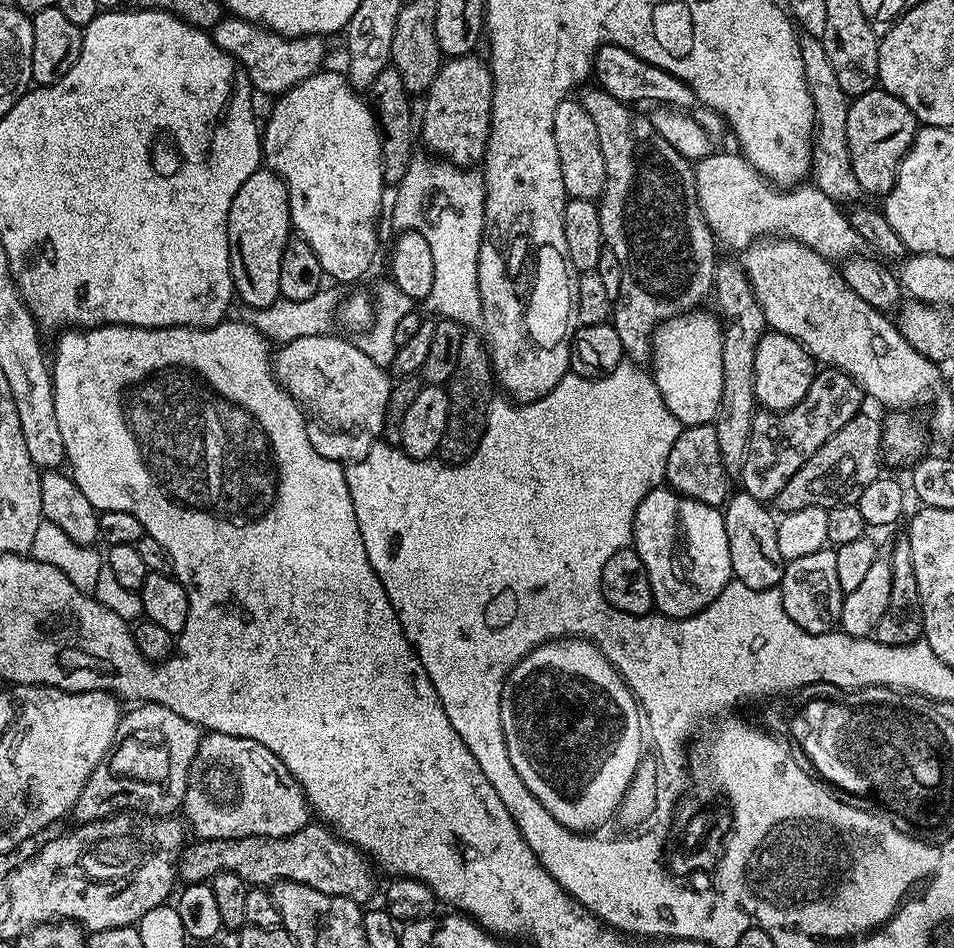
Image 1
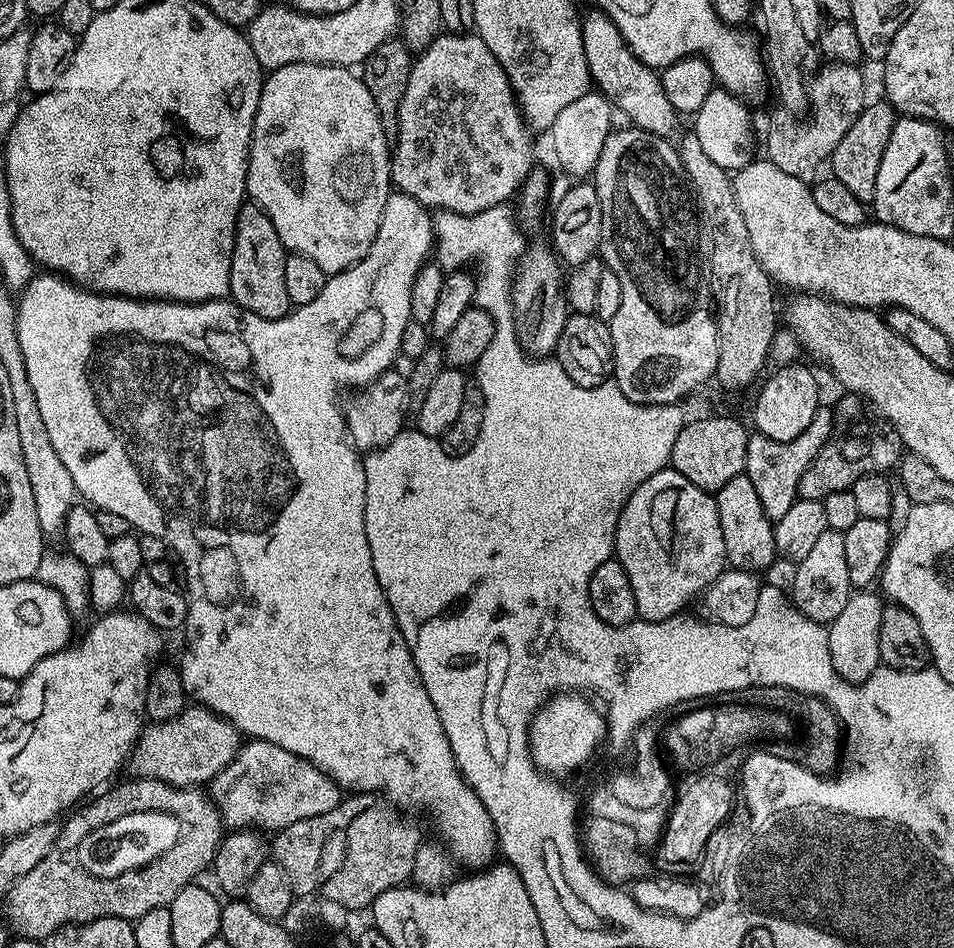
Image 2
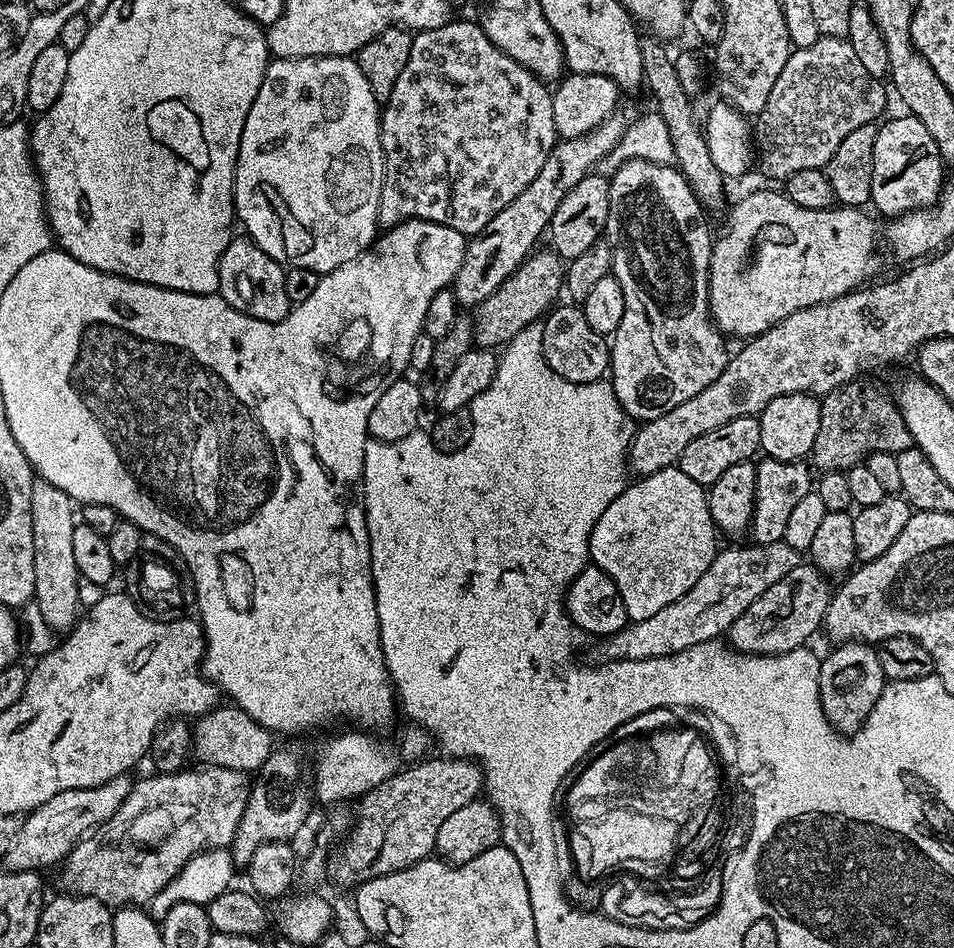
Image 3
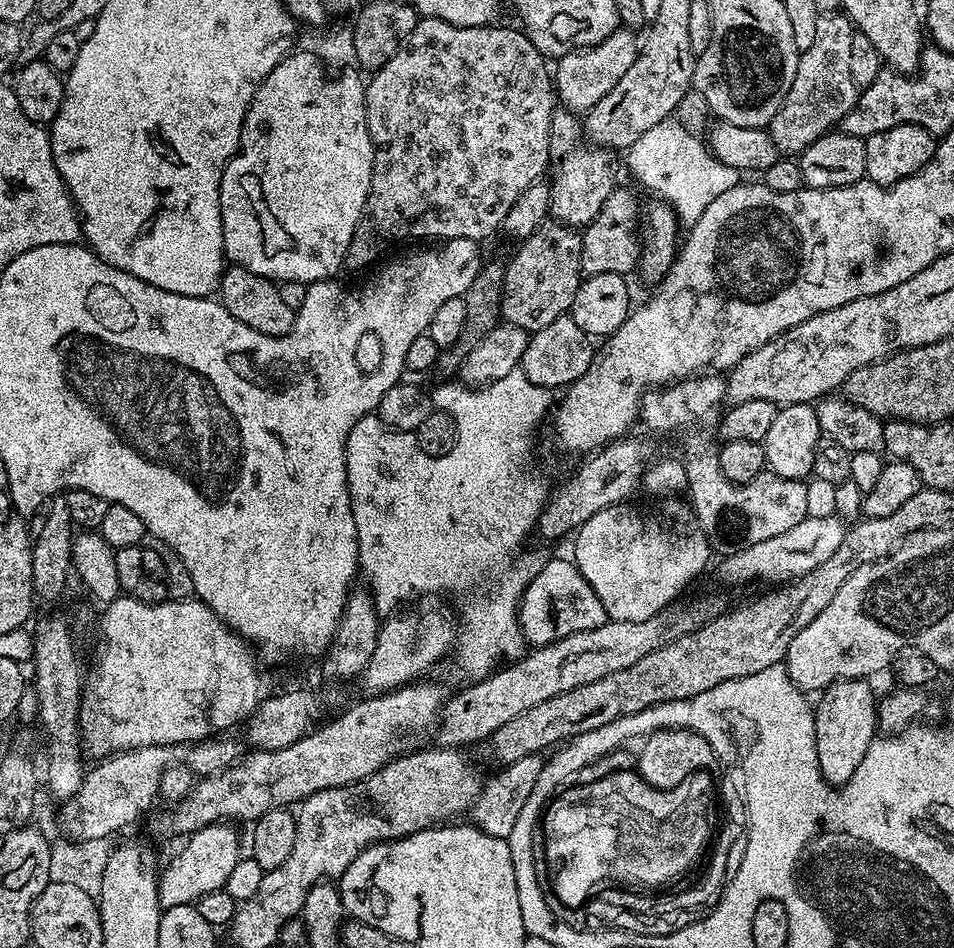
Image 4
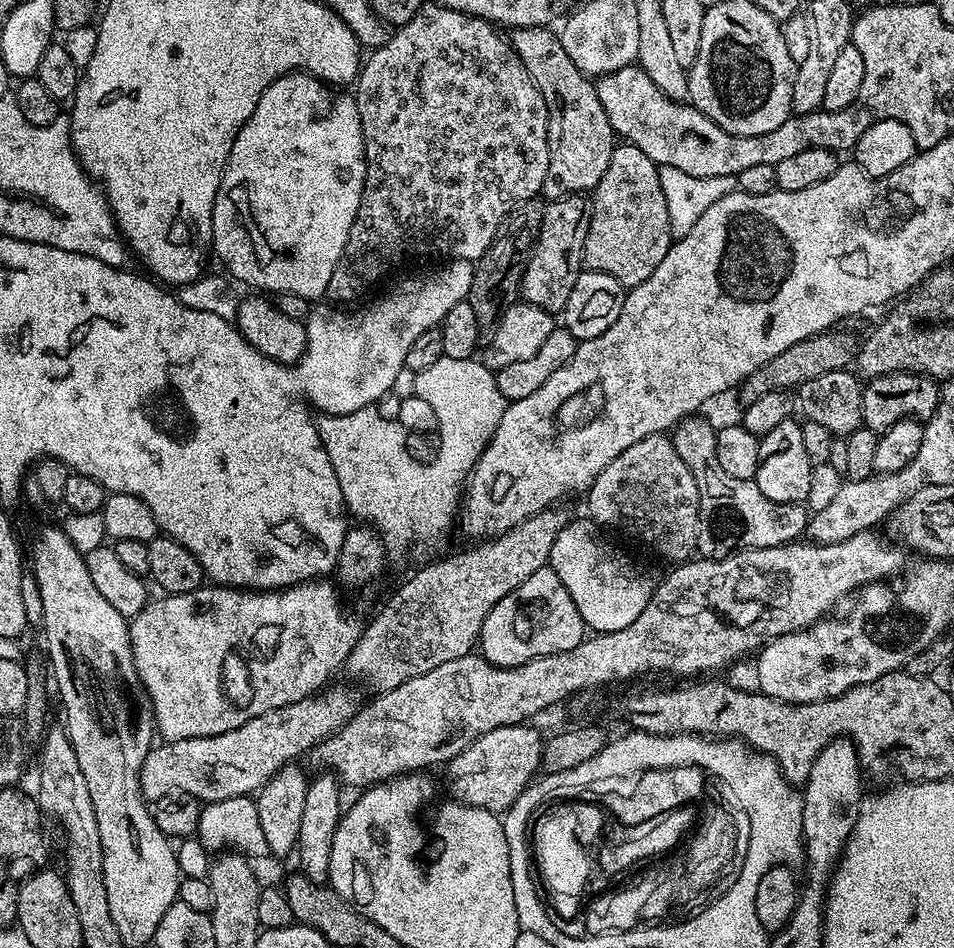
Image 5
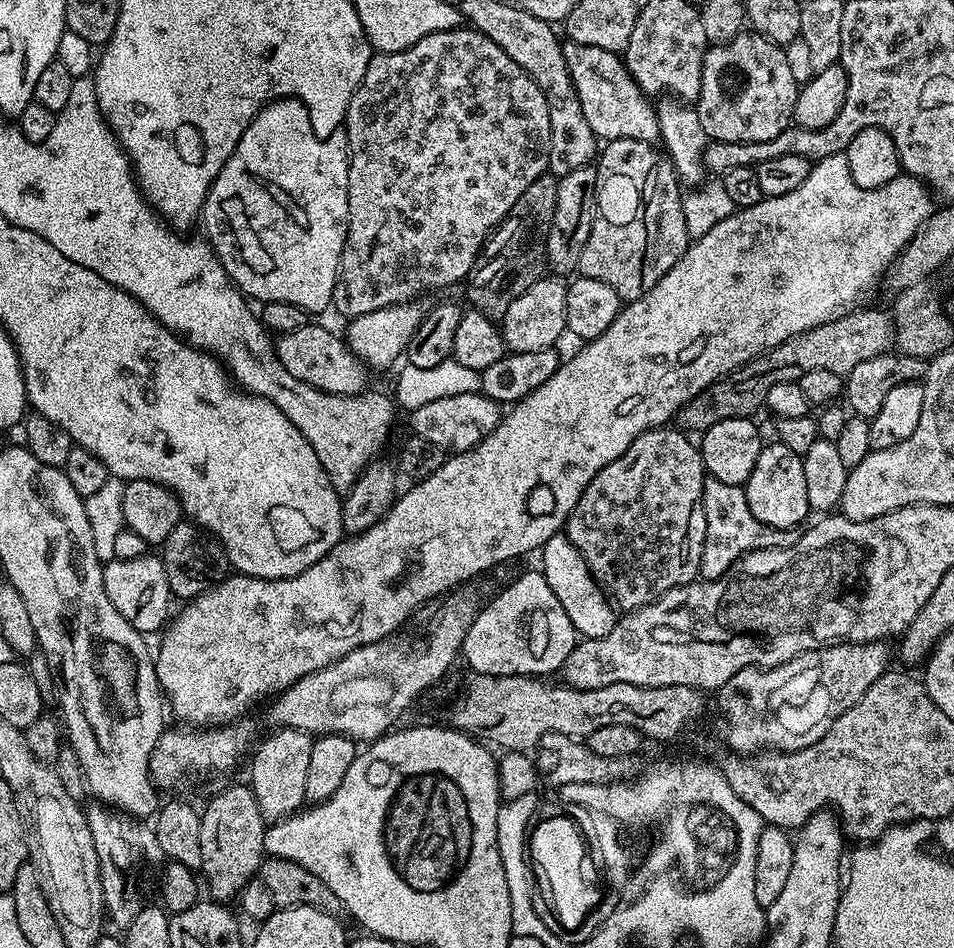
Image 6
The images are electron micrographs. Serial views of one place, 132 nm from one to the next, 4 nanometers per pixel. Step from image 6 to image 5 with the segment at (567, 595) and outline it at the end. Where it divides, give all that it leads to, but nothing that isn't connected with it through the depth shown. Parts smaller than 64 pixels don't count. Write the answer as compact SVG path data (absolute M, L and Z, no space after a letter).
M569 519L568 524L554 538L550 549L548 564L562 578L562 586L570 590L578 614L582 614L585 625L593 633L626 630L652 597L653 581L643 580L636 572L631 572L624 564L616 564L614 557L608 553L606 545L600 541L597 525L591 519Z

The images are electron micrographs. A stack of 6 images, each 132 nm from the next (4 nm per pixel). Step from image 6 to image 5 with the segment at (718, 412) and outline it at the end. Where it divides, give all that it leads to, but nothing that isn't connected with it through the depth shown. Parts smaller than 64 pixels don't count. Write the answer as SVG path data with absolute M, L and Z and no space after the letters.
M829 330L819 332L817 336L806 338L778 354L778 358L770 358L754 374L745 378L744 383L738 389L741 405L753 404L756 399L762 398L762 394L770 394L770 390L799 389L810 378L818 378L818 374L827 372L838 372L847 369L855 361L858 351L858 340L855 340L848 332L841 330Z

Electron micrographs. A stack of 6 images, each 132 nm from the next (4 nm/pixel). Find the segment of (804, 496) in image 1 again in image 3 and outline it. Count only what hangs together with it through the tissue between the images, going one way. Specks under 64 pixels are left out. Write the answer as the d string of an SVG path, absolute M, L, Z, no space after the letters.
M857 378L827 392L820 400L818 438L814 438L810 460L820 467L821 473L847 472L855 464L867 461L871 452L895 454L910 447L913 447L912 435L900 408L878 385Z

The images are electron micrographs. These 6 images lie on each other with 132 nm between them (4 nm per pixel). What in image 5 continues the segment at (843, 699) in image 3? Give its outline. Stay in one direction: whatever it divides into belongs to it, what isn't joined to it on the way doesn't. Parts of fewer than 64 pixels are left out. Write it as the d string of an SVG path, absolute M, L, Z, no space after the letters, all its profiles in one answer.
M847 738L829 742L814 758L814 766L810 766L810 774L802 785L802 830L808 880L812 884L824 886L831 881L832 873L848 847L848 839L860 817L860 776L862 769L856 746Z

